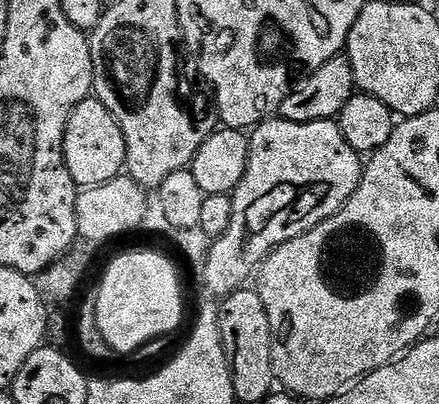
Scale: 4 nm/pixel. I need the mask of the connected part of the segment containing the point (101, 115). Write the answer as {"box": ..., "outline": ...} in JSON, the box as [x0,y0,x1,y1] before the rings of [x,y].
{"box":[64,98,126,189],"outline":[[[89,98],[70,114],[70,122],[64,135],[64,161],[74,178],[77,189],[93,188],[110,182],[125,171],[126,138],[110,110],[103,102]]]}

